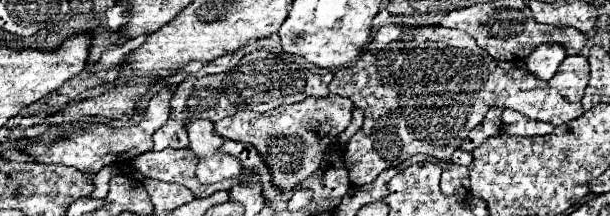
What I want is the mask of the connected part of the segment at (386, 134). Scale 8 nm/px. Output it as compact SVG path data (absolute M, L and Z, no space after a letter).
M384 25L372 33L370 45L362 57L344 69L338 69L330 91L336 95L352 99L356 107L364 109L362 127L350 137L344 153L344 165L348 169L348 177L356 187L372 183L384 169L398 167L406 161L406 155L432 155L444 163L450 161L452 153L460 149L460 143L468 137L468 133L484 119L488 107L496 105L502 109L514 109L528 119L544 121L552 125L562 125L572 119L578 119L582 109L582 95L588 85L588 59L582 55L566 57L556 71L556 75L548 81L540 81L526 69L510 69L504 71L496 65L494 59L484 57L484 49L476 45L476 41L456 29L444 29L438 25L428 27L402 27L402 25Z

